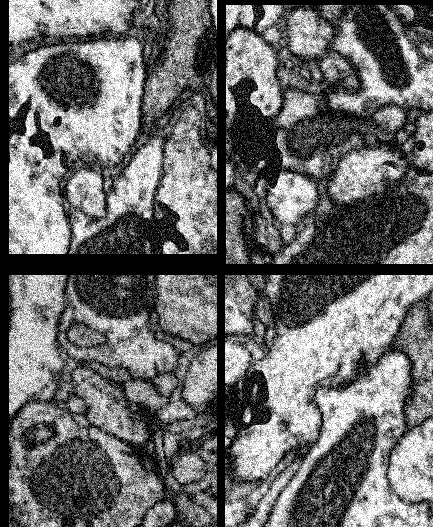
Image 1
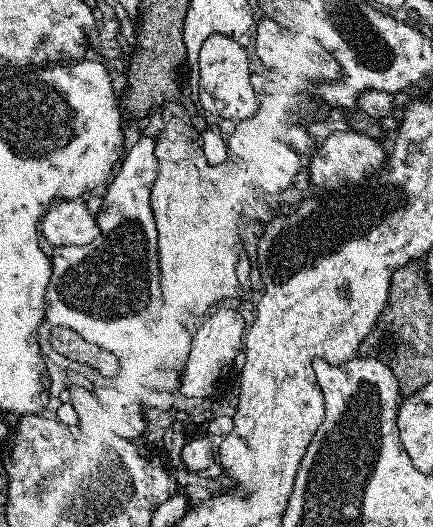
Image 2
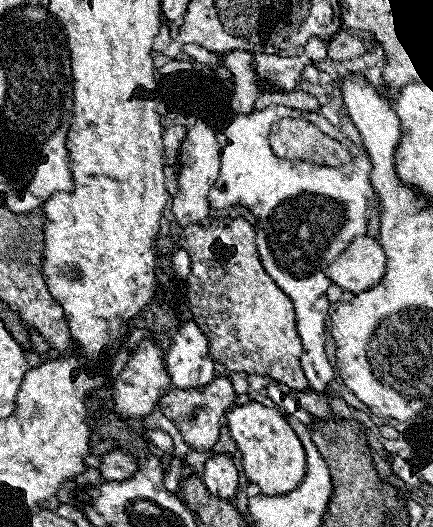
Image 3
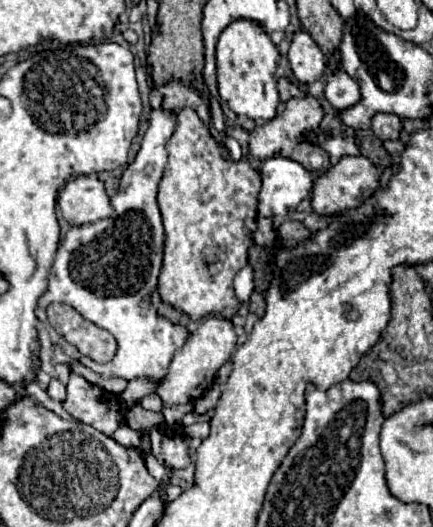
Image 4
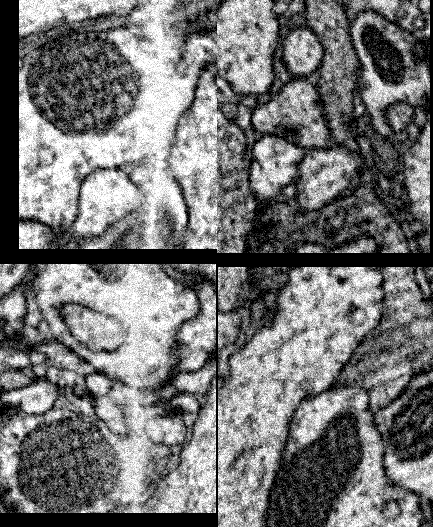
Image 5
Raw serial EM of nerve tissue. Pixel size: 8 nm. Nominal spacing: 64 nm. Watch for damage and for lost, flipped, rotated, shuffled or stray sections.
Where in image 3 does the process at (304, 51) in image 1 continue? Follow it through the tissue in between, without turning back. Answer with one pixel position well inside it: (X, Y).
(219, 475)

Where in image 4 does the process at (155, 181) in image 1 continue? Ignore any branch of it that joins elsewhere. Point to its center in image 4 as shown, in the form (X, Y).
(101, 269)

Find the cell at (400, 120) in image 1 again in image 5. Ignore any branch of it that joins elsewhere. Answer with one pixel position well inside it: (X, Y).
(400, 116)

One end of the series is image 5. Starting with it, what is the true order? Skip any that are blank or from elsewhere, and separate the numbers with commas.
5, 3, 4, 2, 1

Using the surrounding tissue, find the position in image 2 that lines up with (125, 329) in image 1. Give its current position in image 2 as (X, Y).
(122, 339)

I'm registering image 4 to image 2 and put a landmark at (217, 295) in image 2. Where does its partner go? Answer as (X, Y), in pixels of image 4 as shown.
(210, 310)

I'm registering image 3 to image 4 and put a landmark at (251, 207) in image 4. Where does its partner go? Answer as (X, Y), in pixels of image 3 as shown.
(203, 326)

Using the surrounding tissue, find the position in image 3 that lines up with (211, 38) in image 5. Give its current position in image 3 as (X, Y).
(317, 431)

